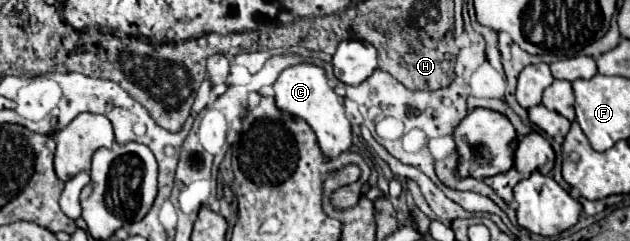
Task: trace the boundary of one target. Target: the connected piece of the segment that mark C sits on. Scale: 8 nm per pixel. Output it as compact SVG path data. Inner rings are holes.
M308 62L288 66L286 70L282 70L278 80L274 82L274 92L276 92L276 106L280 110L286 110L296 118L308 120L308 124L312 126L312 130L320 140L320 148L326 158L334 158L352 146L350 122L344 114L342 98L336 96L336 92L328 86L324 68Z

